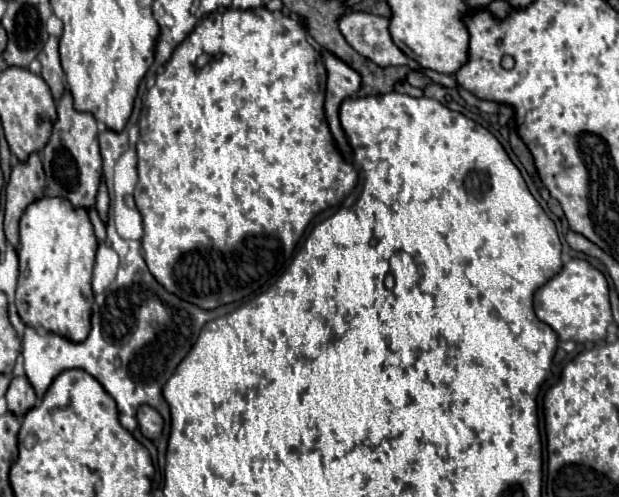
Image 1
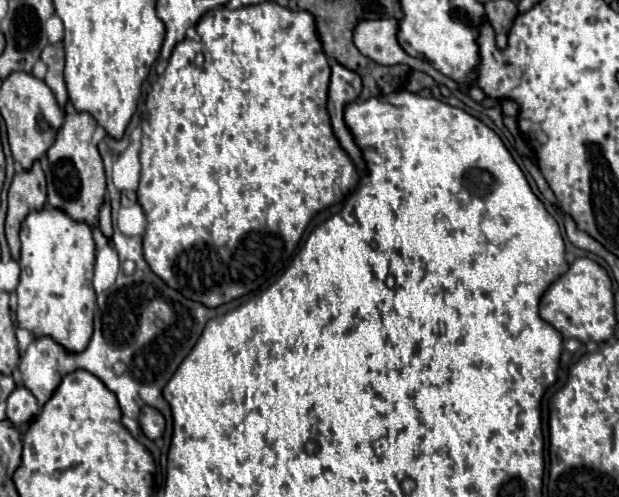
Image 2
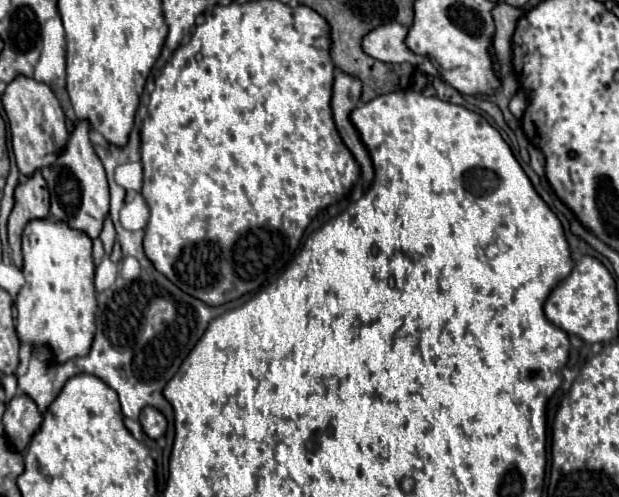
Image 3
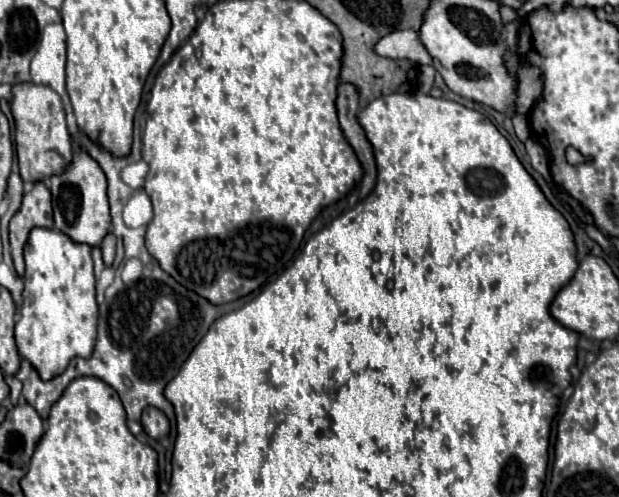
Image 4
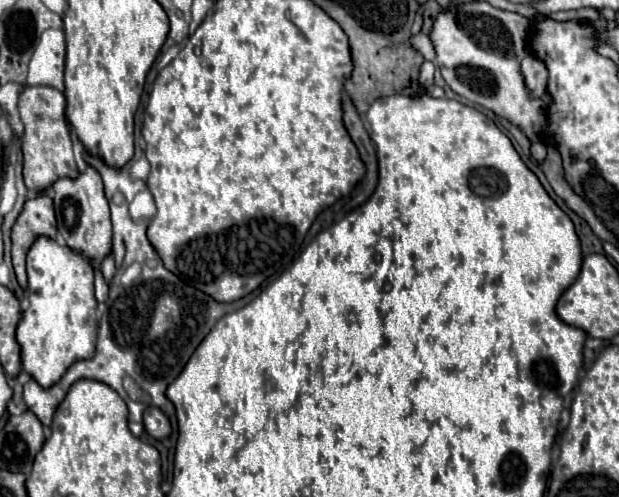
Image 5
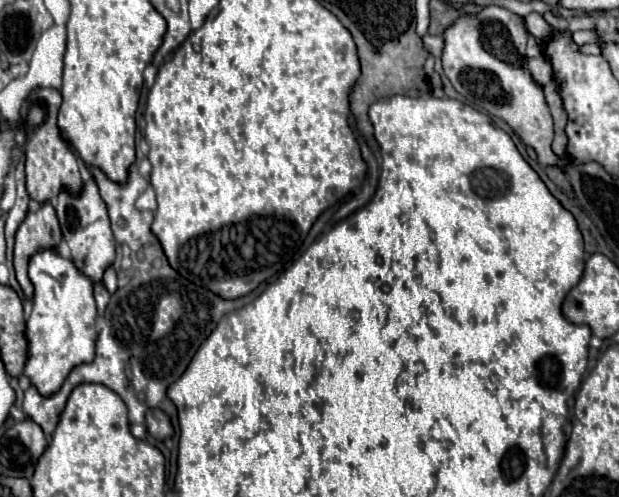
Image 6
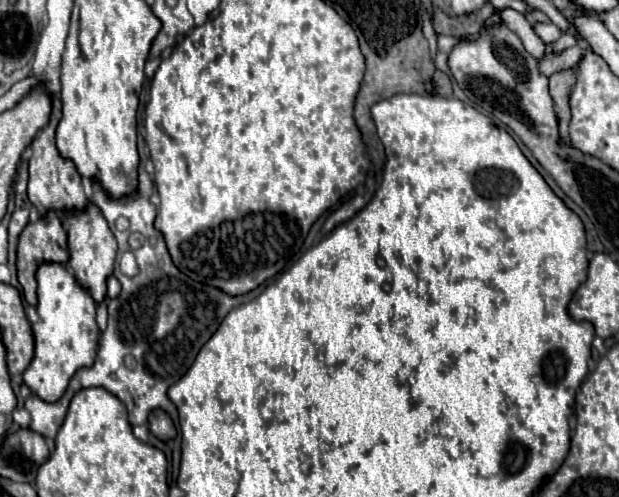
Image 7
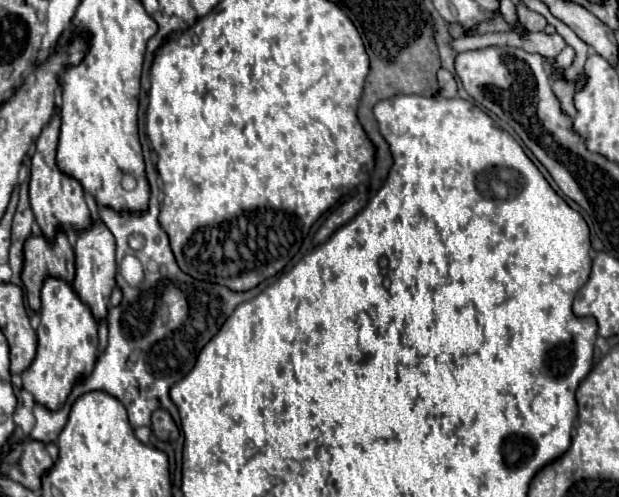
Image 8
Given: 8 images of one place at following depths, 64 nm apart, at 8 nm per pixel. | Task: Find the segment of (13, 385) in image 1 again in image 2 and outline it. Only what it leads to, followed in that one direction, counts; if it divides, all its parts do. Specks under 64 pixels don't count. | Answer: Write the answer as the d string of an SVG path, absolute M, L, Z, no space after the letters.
M24 386L16 388L10 398L8 398L8 408L6 408L6 420L18 428L20 432L24 432L28 428L28 424L38 416L38 400L34 398L34 394L30 390L26 390Z

